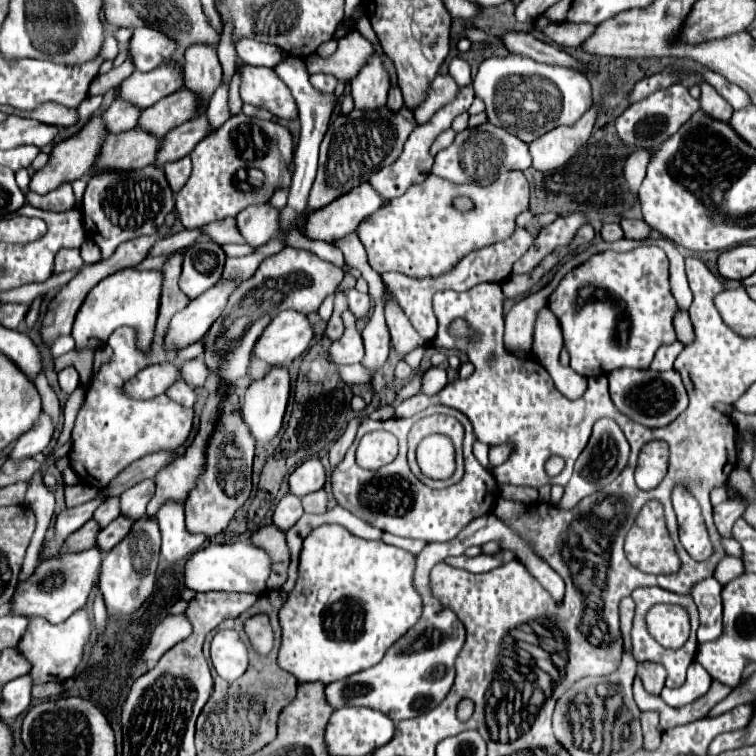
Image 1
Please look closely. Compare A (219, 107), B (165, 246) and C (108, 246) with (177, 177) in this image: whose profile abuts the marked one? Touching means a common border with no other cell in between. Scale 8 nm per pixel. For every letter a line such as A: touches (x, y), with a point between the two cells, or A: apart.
A: apart
B: apart
C: touches (167, 181)

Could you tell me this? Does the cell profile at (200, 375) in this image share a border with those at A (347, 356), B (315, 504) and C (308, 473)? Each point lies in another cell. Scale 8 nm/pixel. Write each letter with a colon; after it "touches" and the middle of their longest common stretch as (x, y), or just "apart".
A: apart
B: apart
C: apart

